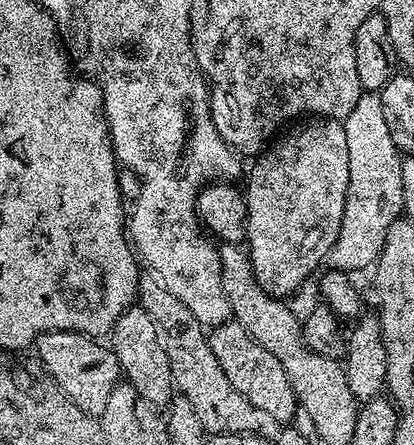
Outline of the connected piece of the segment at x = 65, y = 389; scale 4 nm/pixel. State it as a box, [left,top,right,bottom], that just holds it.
[34,332,122,417]

